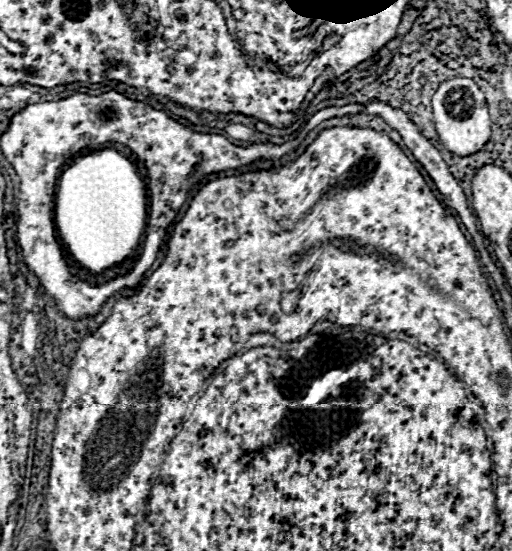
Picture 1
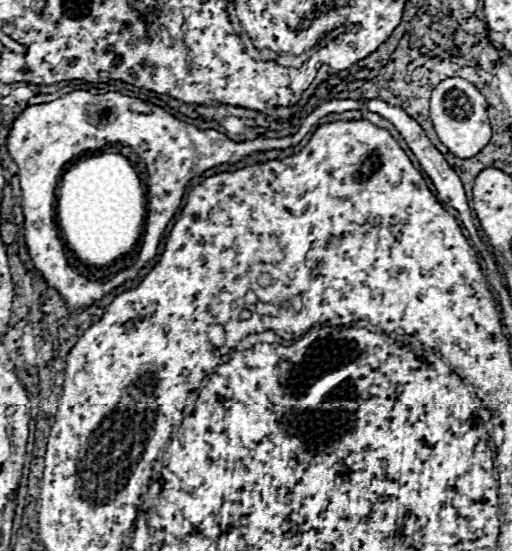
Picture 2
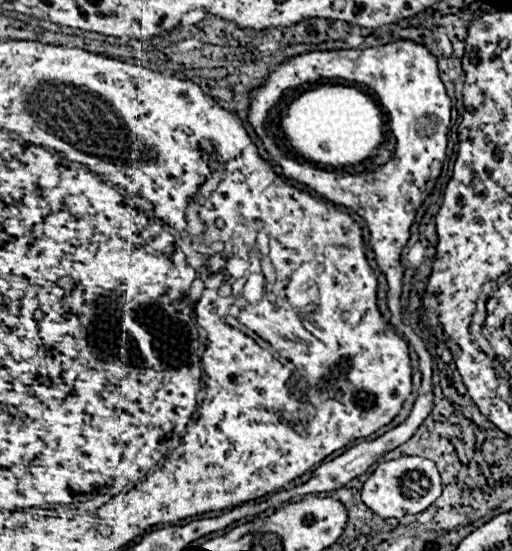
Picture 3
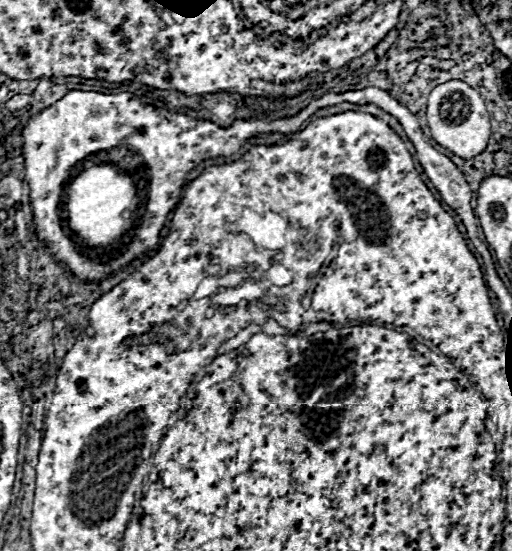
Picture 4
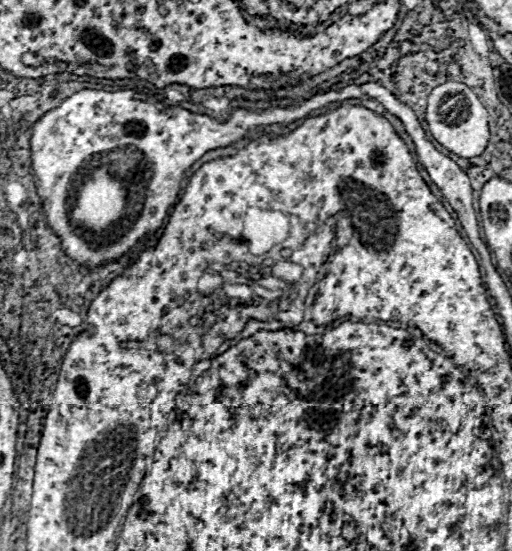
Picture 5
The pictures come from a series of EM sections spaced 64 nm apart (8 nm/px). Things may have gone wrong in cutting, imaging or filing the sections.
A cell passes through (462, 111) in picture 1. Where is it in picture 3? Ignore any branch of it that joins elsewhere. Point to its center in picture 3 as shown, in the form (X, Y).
(401, 487)

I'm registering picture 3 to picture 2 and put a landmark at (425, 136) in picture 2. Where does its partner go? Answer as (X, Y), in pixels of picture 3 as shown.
(386, 452)

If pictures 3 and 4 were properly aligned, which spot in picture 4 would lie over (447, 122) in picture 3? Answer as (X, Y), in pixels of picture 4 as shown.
(92, 93)

